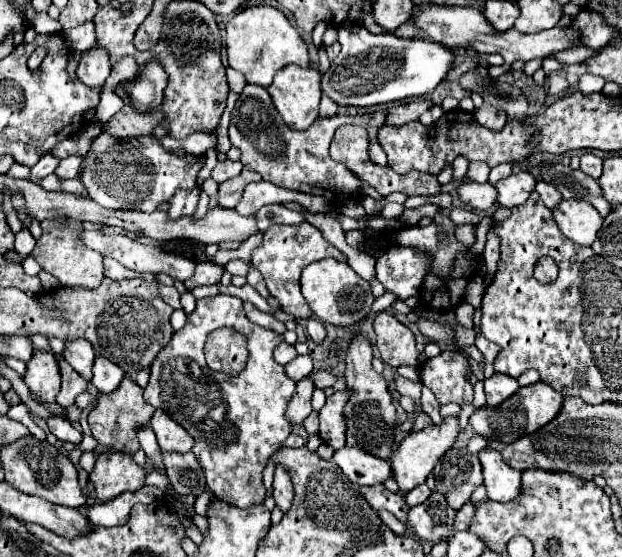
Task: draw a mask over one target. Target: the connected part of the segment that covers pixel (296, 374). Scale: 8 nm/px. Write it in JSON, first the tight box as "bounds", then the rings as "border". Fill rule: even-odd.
{"bounds":[285,355,313,381],"border":[[[299,355],[291,363],[287,363],[285,369],[287,369],[287,375],[291,379],[299,381],[299,379],[303,379],[305,375],[309,375],[313,371],[313,363],[311,363],[311,357],[309,355]]]}

